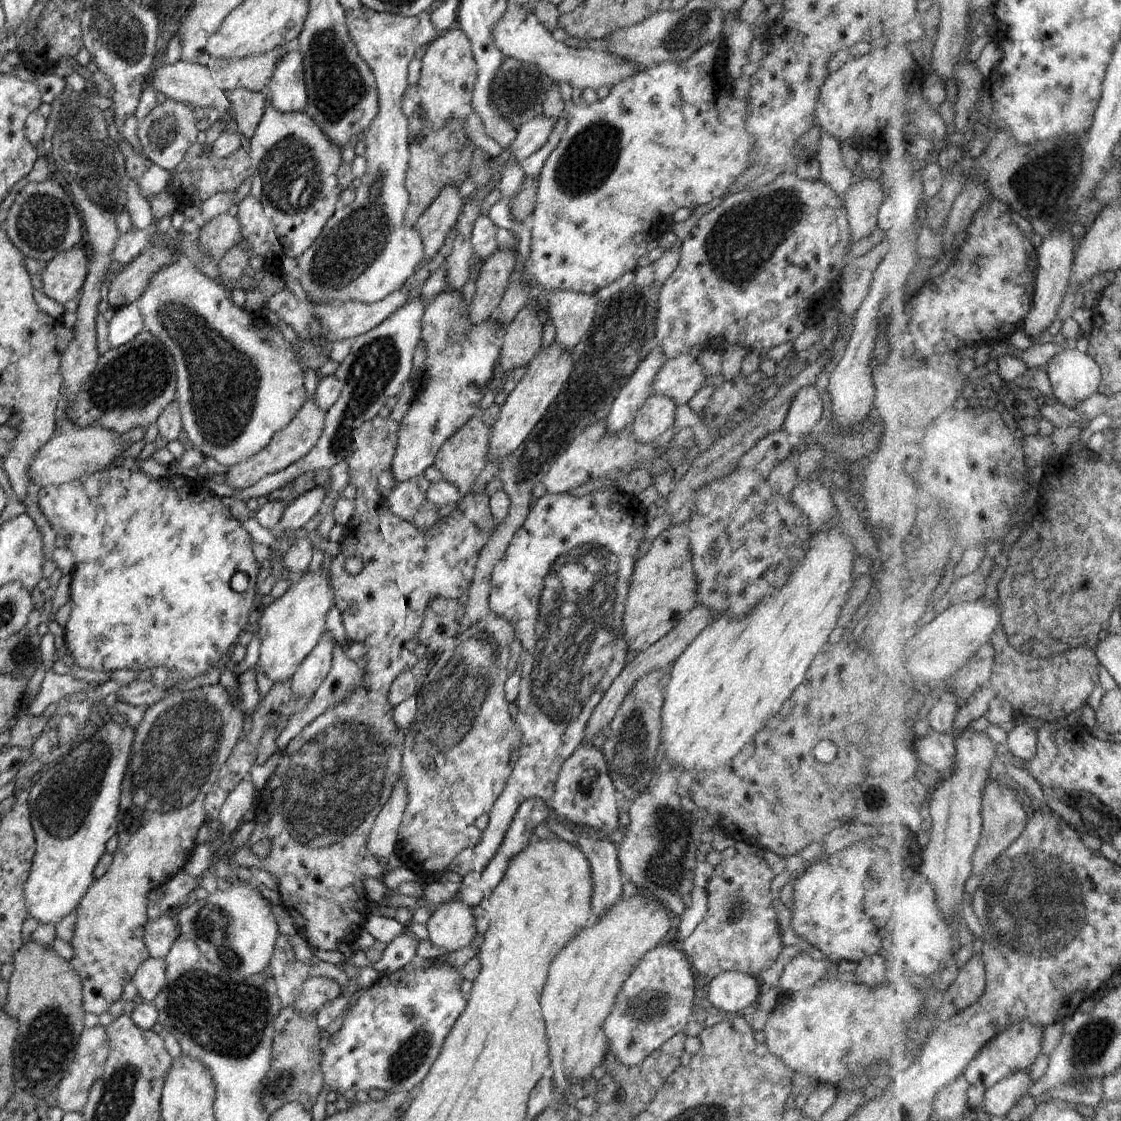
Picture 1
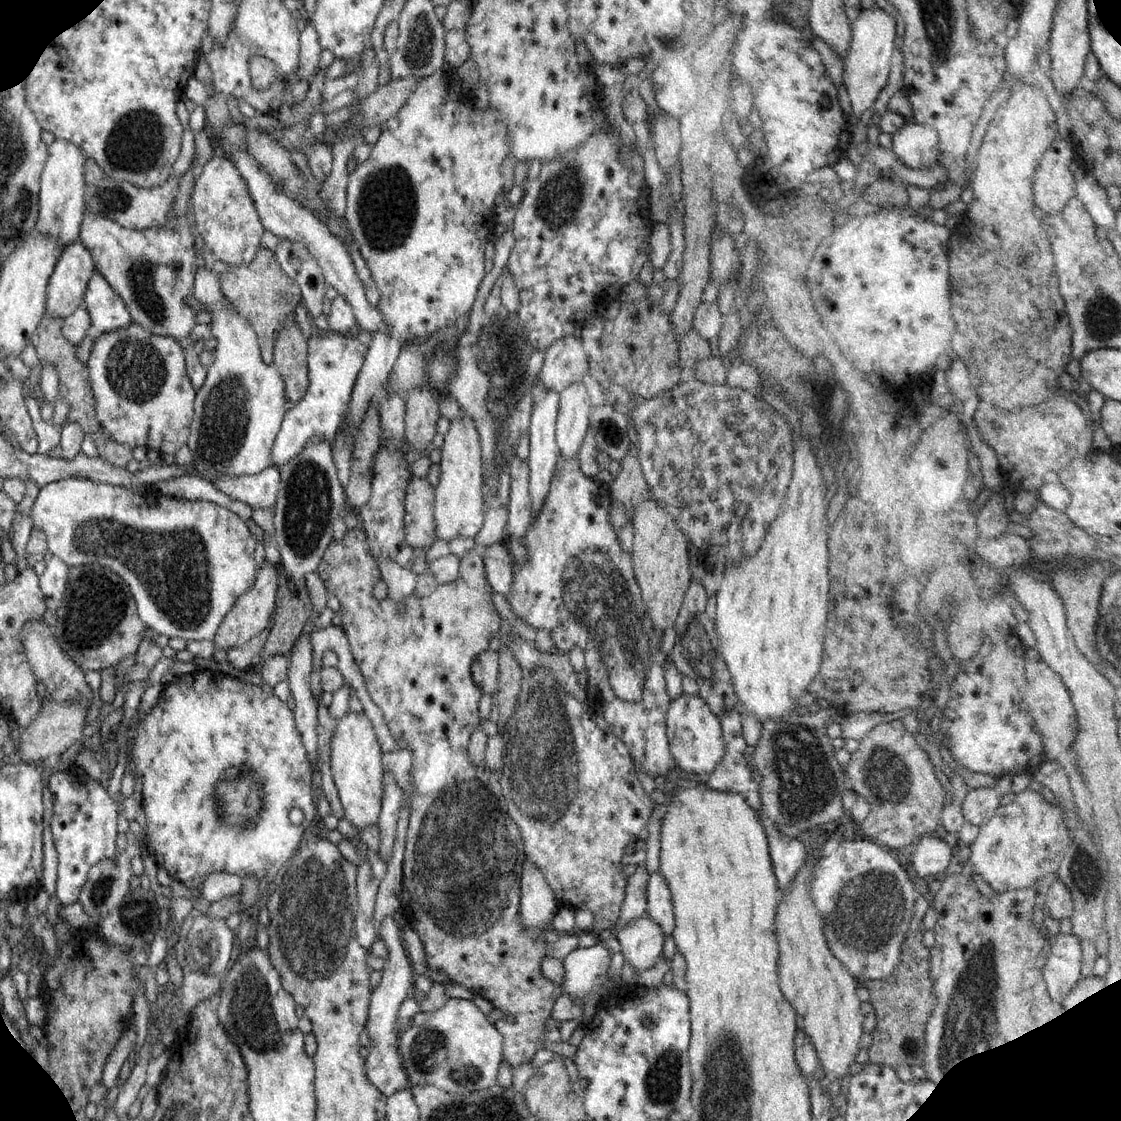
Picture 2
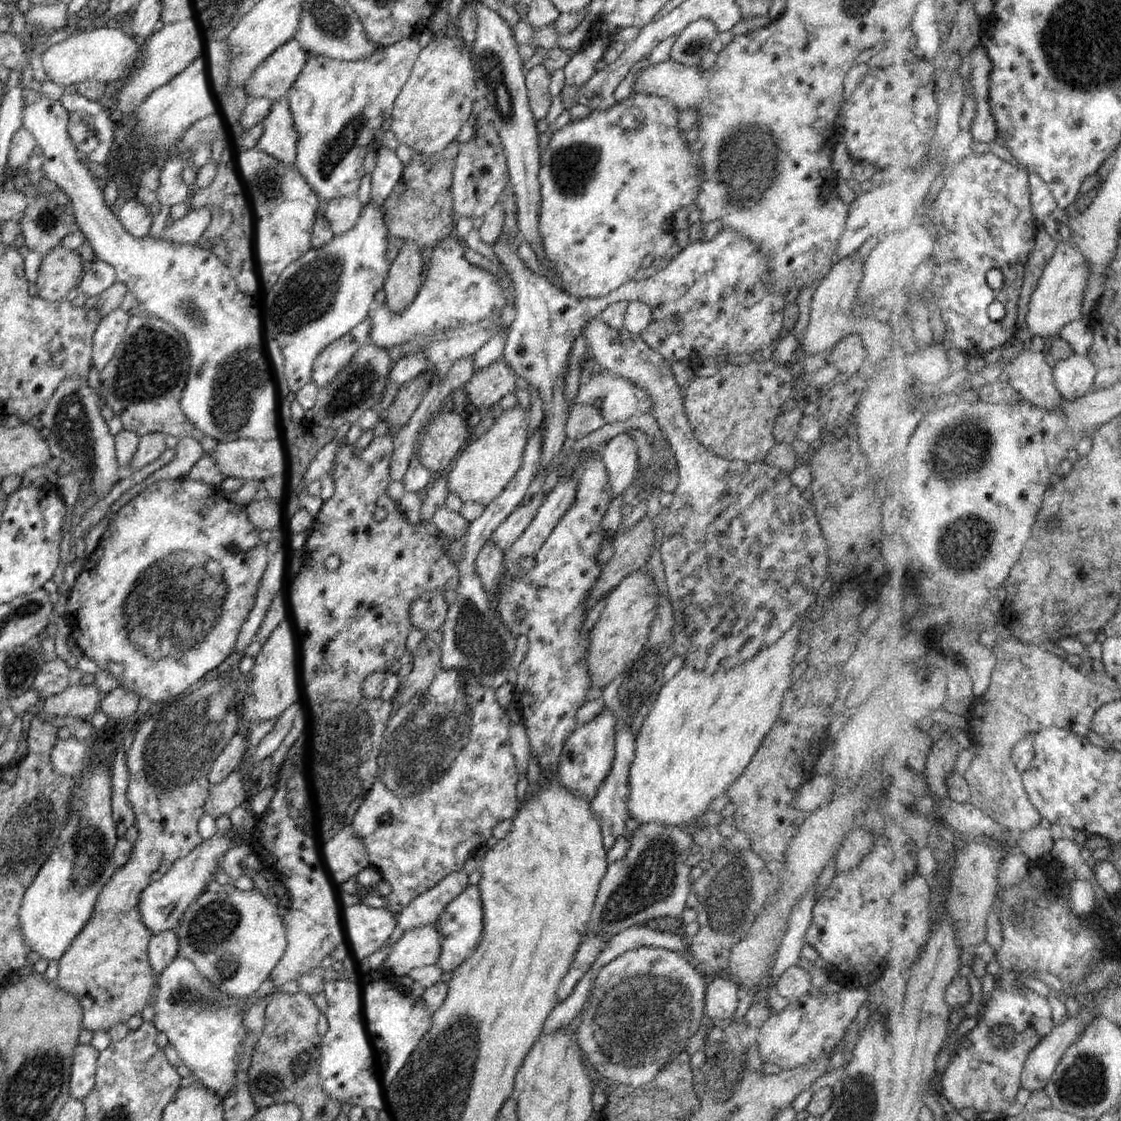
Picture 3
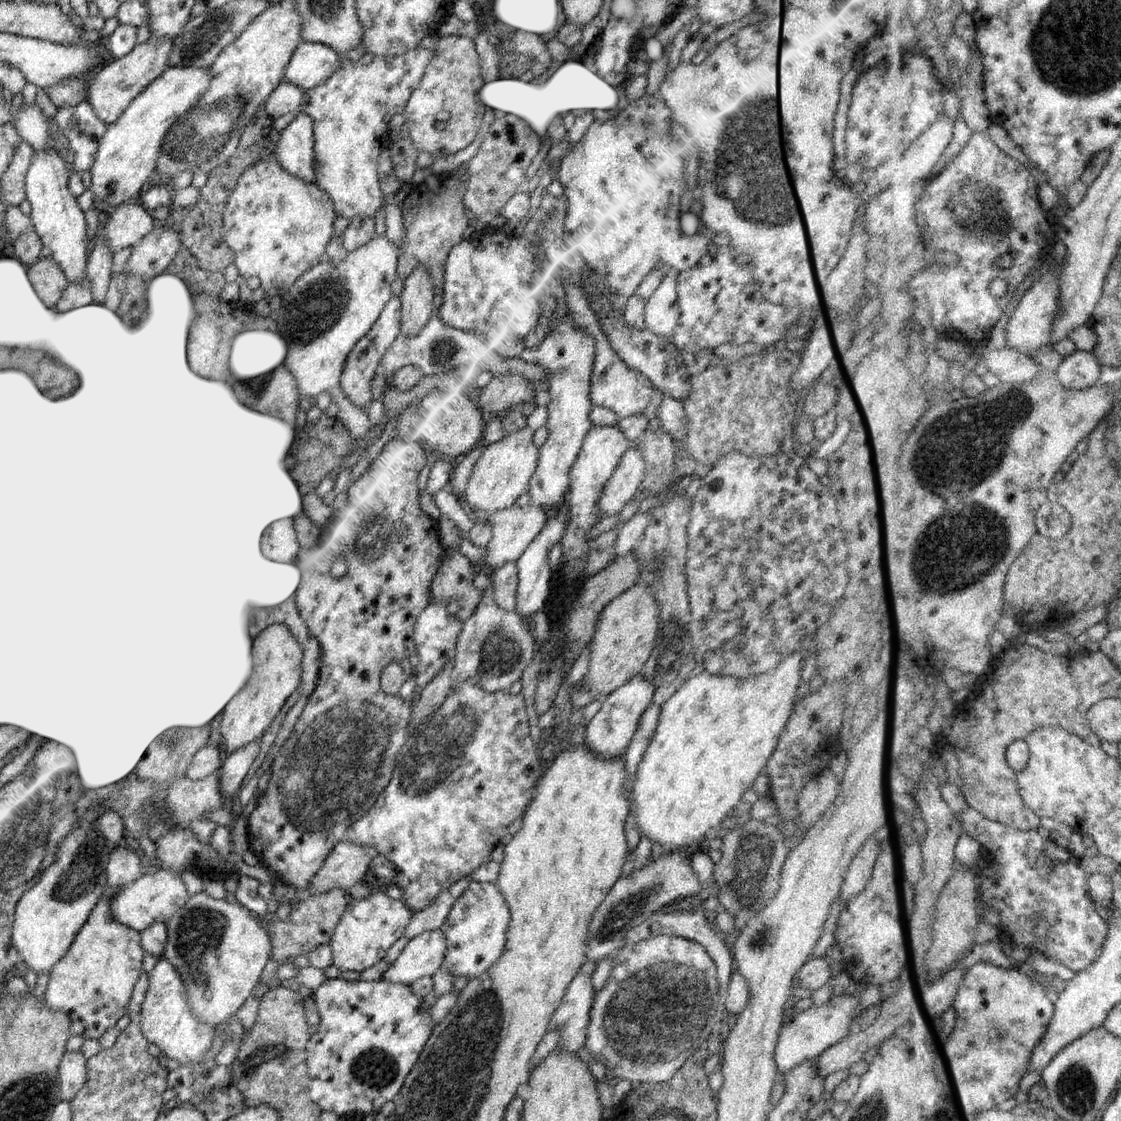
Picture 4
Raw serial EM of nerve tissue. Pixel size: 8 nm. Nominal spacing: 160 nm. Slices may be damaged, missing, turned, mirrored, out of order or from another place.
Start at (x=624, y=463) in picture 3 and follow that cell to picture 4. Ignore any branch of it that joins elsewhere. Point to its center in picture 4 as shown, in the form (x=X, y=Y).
(x=629, y=477)

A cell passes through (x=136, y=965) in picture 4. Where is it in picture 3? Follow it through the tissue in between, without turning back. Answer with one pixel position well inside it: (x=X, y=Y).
(x=107, y=967)

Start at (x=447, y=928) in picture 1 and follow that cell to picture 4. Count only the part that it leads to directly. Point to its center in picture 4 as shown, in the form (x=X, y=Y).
(x=425, y=954)

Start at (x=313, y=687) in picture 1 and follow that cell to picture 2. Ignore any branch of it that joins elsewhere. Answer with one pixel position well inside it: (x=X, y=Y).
(x=394, y=799)

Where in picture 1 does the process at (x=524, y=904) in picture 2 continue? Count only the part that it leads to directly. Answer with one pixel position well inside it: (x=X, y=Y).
(x=382, y=842)

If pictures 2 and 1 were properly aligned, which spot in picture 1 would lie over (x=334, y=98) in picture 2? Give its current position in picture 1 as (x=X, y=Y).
(x=592, y=38)

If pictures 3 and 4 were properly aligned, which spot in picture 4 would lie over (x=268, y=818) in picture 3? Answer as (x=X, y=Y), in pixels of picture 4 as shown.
(x=256, y=818)

